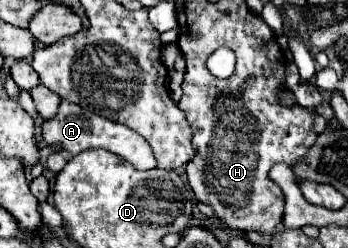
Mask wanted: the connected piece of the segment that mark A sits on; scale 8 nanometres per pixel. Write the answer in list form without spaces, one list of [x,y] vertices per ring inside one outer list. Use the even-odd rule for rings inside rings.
[[[67,100],[61,102],[59,112],[53,120],[43,122],[43,140],[51,146],[51,154],[47,158],[47,168],[51,172],[59,172],[63,170],[63,166],[77,156],[83,150],[91,150],[91,148],[103,148],[109,152],[115,152],[117,156],[121,156],[123,160],[131,162],[137,170],[151,170],[155,168],[155,158],[151,152],[151,146],[141,138],[141,134],[135,134],[133,130],[129,130],[123,124],[115,124],[103,116],[97,116],[89,110],[83,110],[81,106],[75,106]]]

